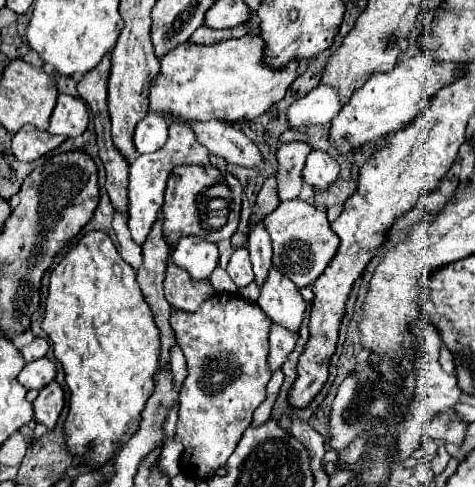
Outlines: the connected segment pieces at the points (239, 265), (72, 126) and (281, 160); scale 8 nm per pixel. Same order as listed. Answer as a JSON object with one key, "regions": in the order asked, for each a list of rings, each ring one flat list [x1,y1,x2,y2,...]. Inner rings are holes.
{"regions":[[[236,248,236,252,232,254,226,272,230,274,232,282,238,288,248,286,254,280,254,272,252,272,252,262,250,262,250,254,246,248]],[[60,94,56,100,56,108,50,116,50,134,60,134,66,138,80,136,88,126,88,110,80,98]],[[288,142,288,144,280,144,280,150,276,152,278,158,278,198,280,200,292,200,298,198,300,190,302,190,302,166,306,162,306,156,310,154,310,146,304,142]]]}

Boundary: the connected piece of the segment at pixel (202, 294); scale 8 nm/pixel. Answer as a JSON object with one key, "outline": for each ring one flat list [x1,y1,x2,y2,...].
{"outline":[[168,264,166,276,164,276,164,296,168,304,176,310,184,312,196,312,204,300,208,300,214,294,214,288,210,282,194,282,186,270,180,266]]}

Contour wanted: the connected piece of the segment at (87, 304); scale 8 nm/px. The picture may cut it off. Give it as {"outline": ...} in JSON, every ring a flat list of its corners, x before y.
{"outline":[[104,232,84,234,50,274,42,330,52,342,54,356,62,364,70,388,70,408,64,422,66,446,76,458,82,458,76,462,78,466,94,470,102,468,114,458,118,446,138,430,142,410,154,392,154,374,158,372,160,358,160,330,156,328,150,308,138,288,135,271,122,260]]}

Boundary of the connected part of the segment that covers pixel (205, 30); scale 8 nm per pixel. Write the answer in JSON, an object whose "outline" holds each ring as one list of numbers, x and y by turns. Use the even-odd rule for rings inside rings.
{"outline":[[200,26,192,36,190,36,190,44,216,44,220,40,228,40,232,38,232,30,214,30,208,26]]}

